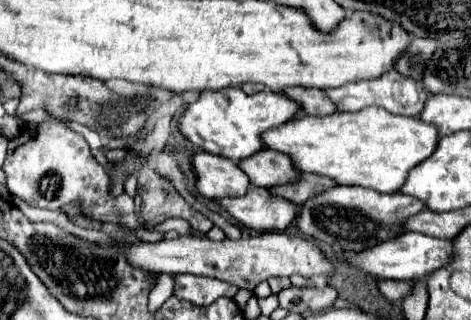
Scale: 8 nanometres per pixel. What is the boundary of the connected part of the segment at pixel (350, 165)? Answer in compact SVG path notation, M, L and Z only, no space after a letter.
M362 108L360 112L334 112L330 116L294 116L294 120L288 120L286 124L274 130L266 130L262 136L266 148L290 156L294 168L300 172L322 174L332 178L336 184L362 186L378 192L396 192L406 182L408 172L434 152L438 140L440 136L436 128L432 128L432 124L426 124L410 116L396 116L386 112L384 108Z

